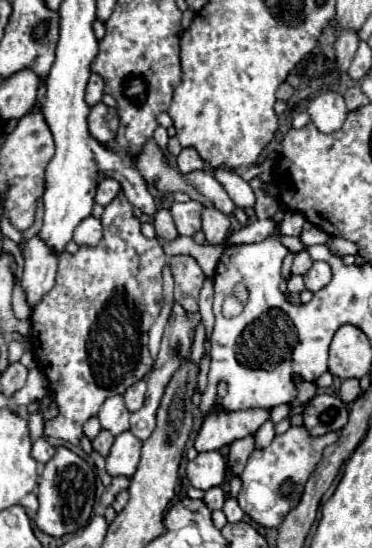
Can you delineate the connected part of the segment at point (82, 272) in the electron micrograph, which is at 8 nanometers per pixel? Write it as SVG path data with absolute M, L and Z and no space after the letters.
M123 191L105 207L101 223L103 241L99 241L99 245L81 245L73 255L67 251L59 255L57 283L31 311L33 353L59 405L59 415L45 423L45 435L59 437L73 445L77 445L83 435L83 423L91 415L97 415L107 397L125 393L127 387L141 381L151 371L153 359L147 349L147 333L163 307L161 271L167 265L167 255L157 239L147 239L141 233L141 223L133 215L133 207Z

